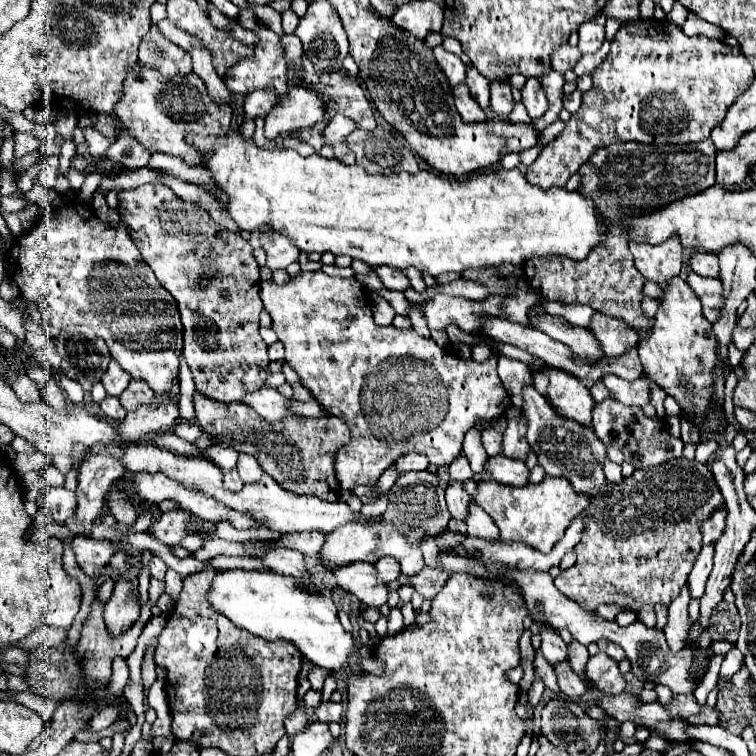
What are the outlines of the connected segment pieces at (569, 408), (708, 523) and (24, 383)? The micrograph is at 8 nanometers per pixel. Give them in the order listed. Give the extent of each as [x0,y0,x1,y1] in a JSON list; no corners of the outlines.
[[533,367,595,427],[699,509,727,545],[11,375,39,403]]

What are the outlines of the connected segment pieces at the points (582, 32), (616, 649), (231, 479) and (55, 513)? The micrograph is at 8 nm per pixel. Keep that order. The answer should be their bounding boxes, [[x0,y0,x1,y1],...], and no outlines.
[[579,13,605,55],[597,643,625,661],[223,469,243,491],[45,487,75,523]]

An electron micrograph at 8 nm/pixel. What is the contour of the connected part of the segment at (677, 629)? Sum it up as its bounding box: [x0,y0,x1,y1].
[663,587,691,653]

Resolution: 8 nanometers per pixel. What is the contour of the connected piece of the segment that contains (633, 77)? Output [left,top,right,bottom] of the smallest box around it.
[525,19,755,187]

